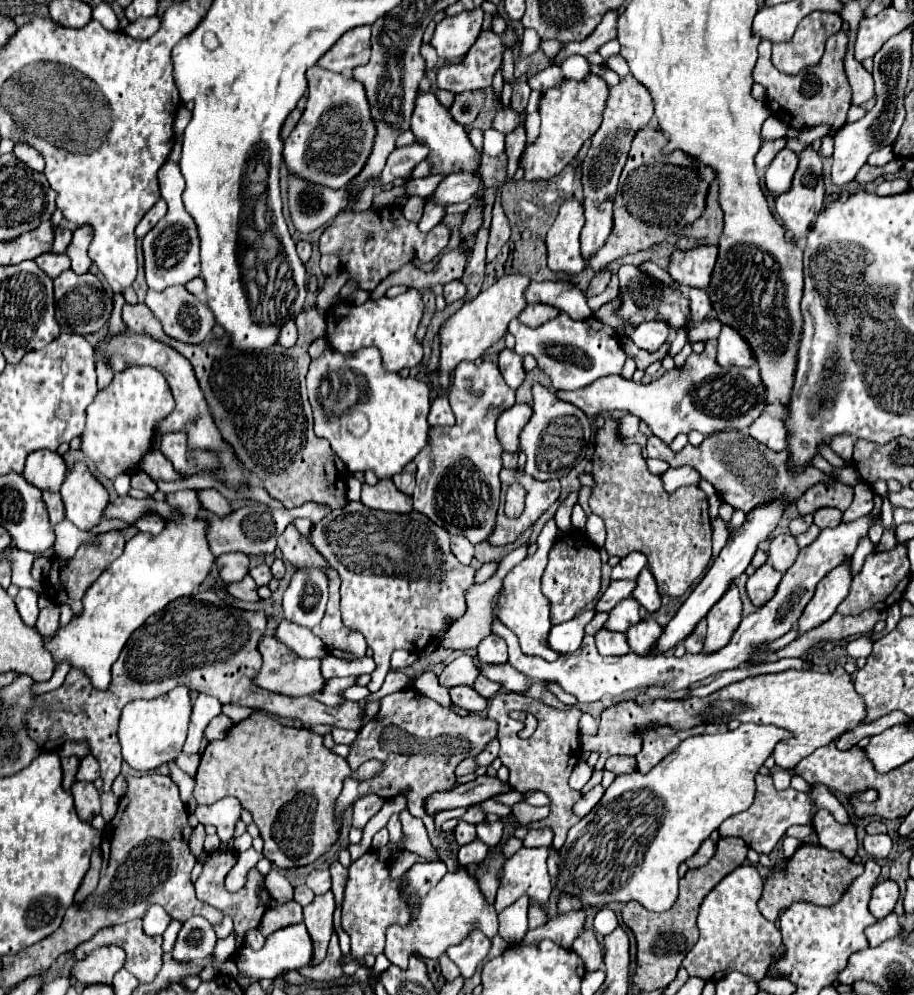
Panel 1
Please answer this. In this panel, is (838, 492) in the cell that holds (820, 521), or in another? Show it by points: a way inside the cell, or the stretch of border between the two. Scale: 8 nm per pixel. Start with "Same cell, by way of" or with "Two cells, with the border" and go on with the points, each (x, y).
Two cells, with the border (813, 514), (815, 513), (815, 511), (817, 511), (817, 509), (822, 508), (837, 508), (843, 512)

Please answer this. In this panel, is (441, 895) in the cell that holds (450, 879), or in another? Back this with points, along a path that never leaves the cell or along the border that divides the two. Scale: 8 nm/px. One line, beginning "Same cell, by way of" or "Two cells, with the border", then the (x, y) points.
Same cell, by way of (449, 889)

